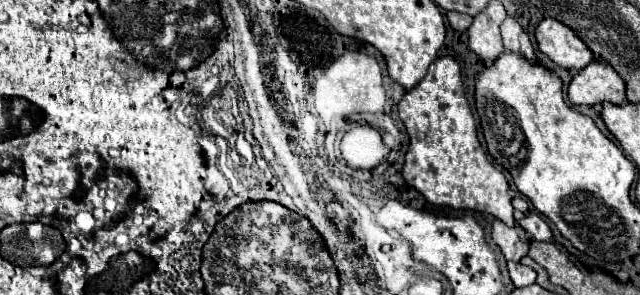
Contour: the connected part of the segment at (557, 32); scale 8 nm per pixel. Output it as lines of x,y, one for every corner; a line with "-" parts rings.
544,18
536,26
534,34
538,50
566,70
582,70
592,62
592,52
586,44
580,44
568,26
556,22
554,18

